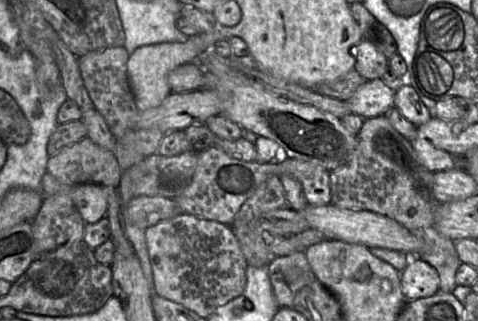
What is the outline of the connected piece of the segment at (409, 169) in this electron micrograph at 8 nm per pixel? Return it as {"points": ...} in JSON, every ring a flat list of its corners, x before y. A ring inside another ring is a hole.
{"points":[[386,115,364,119,355,152,348,162,330,172,329,181,334,206,386,216,414,234,420,240,417,258,438,271,439,291,453,292,461,262,455,242,441,235,434,226,435,211,440,202,433,193,433,172,418,161,411,142,392,126]]}

